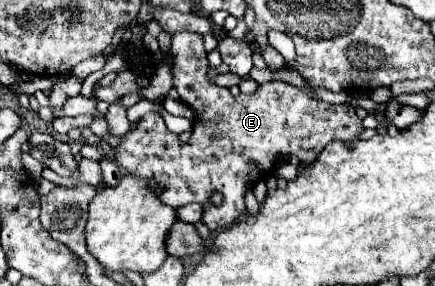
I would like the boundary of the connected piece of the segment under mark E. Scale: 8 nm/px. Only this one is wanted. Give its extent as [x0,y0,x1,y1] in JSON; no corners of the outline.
[114,34,364,230]

